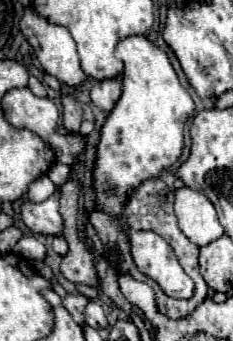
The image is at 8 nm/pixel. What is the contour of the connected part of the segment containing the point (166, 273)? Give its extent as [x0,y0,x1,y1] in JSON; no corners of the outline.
[122,224,194,298]

